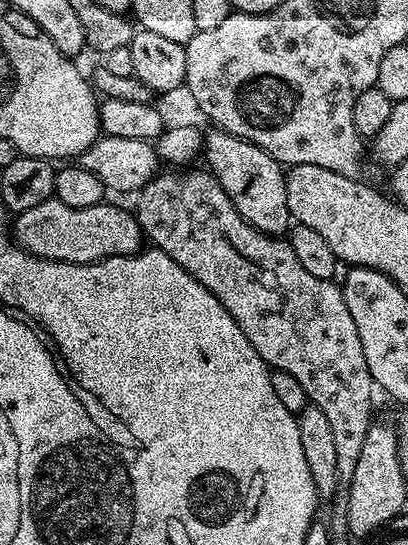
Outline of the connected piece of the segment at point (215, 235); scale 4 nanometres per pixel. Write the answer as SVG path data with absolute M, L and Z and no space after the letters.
M167 169L167 172L164 170L162 173L156 174L154 179L150 179L144 187L139 188L134 196L134 199L136 198L135 207L133 206L133 214L135 220L139 222L139 228L143 230L144 236L150 242L151 239L155 242L152 244L158 250L164 251L169 257L173 257L173 261L177 261L177 265L181 265L181 269L185 269L185 273L189 273L197 281L201 281L201 285L205 285L205 289L209 289L209 293L213 293L213 297L217 297L217 301L221 301L221 305L225 305L229 317L233 317L233 321L237 321L237 325L243 330L245 337L249 337L249 345L253 345L253 349L257 349L257 353L267 362L268 367L276 371L290 373L301 384L301 389L305 389L308 400L314 407L321 409L321 413L325 413L325 417L329 417L334 446L337 448L339 481L343 485L350 484L353 469L357 469L357 460L361 458L361 449L365 445L365 433L369 433L373 422L371 398L377 395L377 388L371 380L369 365L365 365L365 353L361 353L361 337L357 337L357 325L353 325L353 316L350 315L349 308L345 305L342 286L338 282L313 277L313 273L308 273L301 265L301 261L297 261L297 253L293 253L290 242L286 238L266 235L257 229L253 229L253 225L249 225L249 221L245 221L245 217L241 217L241 213L237 213L233 201L229 201L225 189L221 189L221 185L215 180L215 176L211 174L210 170L187 170L191 169Z

